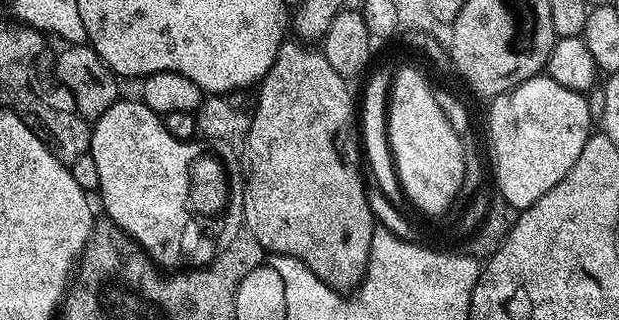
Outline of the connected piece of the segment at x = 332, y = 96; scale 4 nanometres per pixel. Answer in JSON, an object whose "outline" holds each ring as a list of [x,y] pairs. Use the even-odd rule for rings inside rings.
{"outline":[[[300,39],[284,40],[270,71],[264,76],[264,80],[259,82],[260,98],[257,96],[254,101],[254,112],[246,142],[246,148],[248,148],[248,157],[246,153],[248,181],[246,177],[246,184],[242,189],[242,211],[246,215],[248,232],[254,235],[256,242],[264,248],[265,254],[290,255],[294,259],[306,263],[306,267],[310,267],[310,271],[314,271],[314,275],[318,275],[318,279],[322,279],[338,291],[346,291],[349,290],[346,288],[350,285],[354,287],[363,281],[364,272],[368,269],[370,243],[372,242],[372,230],[374,228],[374,222],[372,222],[374,206],[368,201],[366,177],[364,181],[363,175],[360,174],[360,165],[362,169],[362,133],[358,128],[358,105],[357,102],[352,102],[352,93],[348,90],[349,82],[342,75],[338,75],[338,71],[334,71],[334,67],[330,67],[330,59],[326,59],[323,51],[319,48],[311,49],[308,45],[311,44]]]}

